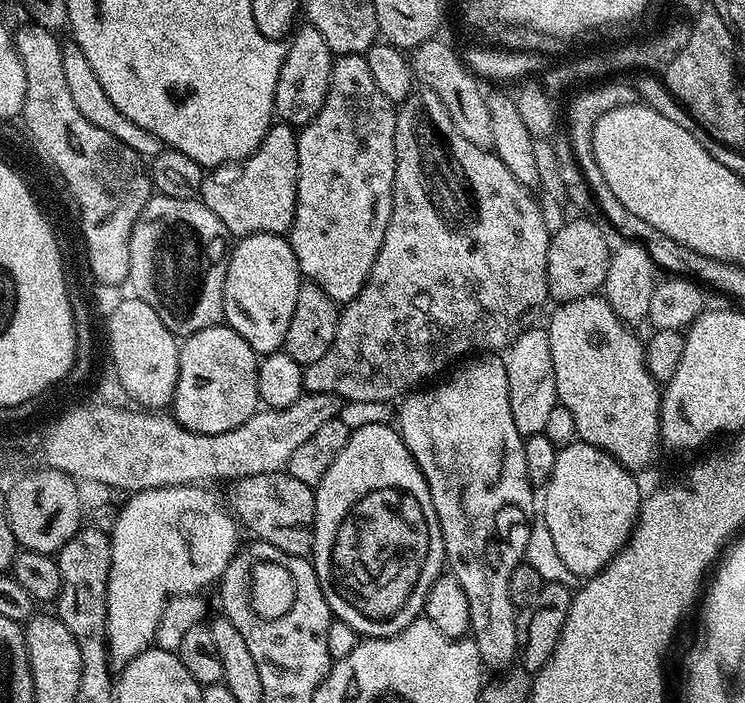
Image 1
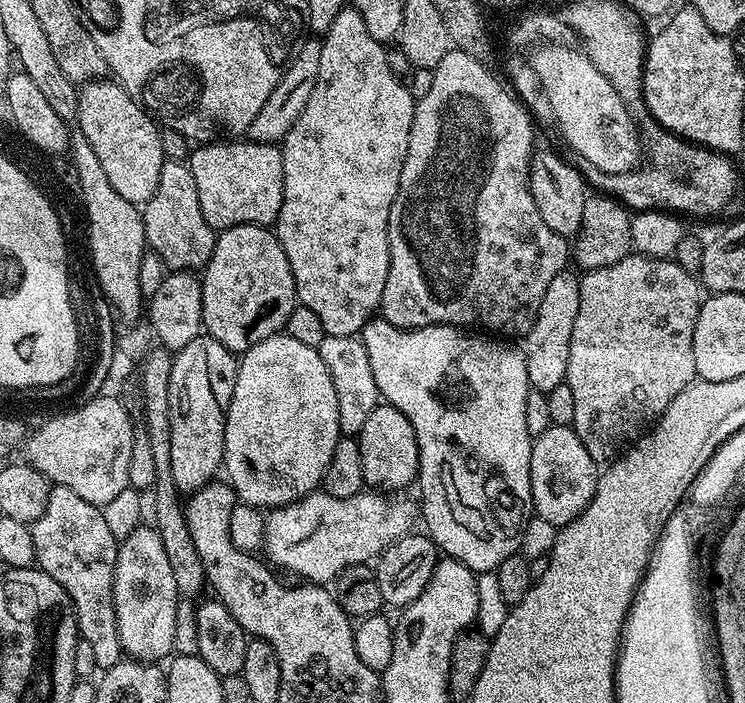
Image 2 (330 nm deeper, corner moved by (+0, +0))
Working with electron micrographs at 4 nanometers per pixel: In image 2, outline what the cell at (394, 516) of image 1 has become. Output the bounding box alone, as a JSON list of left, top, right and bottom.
[358,402,420,494]

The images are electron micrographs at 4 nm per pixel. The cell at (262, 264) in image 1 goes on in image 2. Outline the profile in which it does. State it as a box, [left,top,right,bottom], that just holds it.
[202,224,297,354]

